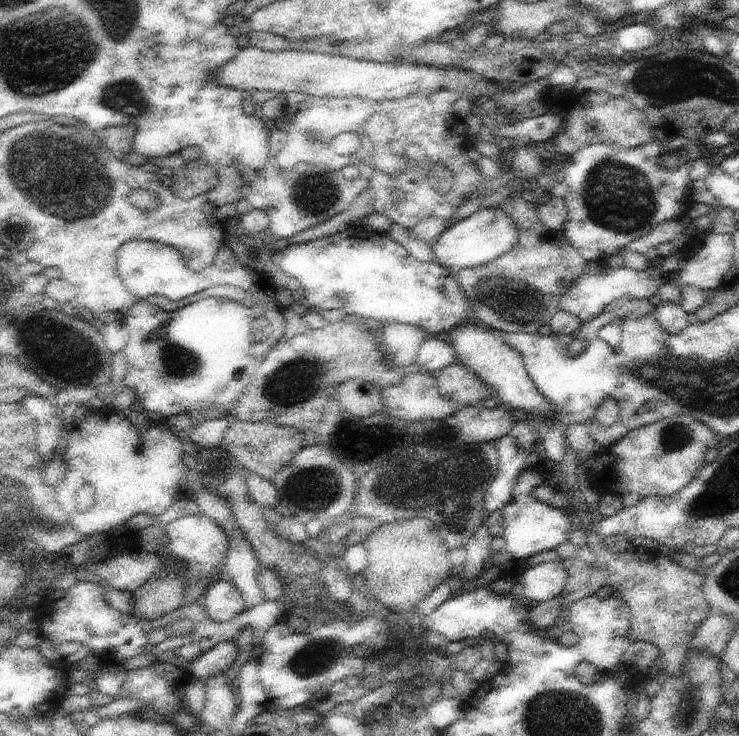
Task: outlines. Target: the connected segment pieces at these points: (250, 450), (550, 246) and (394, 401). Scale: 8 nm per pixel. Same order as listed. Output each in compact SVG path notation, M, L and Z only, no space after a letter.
M231 419L231 425L225 433L221 446L229 452L247 471L256 473L268 481L286 466L294 455L302 448L304 433L284 427L271 421L249 423Z
M519 196L516 199L506 197L499 208L519 229L518 242L510 251L504 252L491 263L459 270L457 279L464 294L472 302L478 319L487 328L506 330L507 333L538 333L541 326L548 324L552 316L561 311L561 296L573 285L573 281L587 273L588 264L563 230L555 231L544 224L538 209L531 202L526 202Z
M421 371L403 377L402 382L390 385L381 390L385 404L384 410L396 419L405 423L417 423L426 419L446 419L459 408L456 401L448 400L439 393L436 374Z

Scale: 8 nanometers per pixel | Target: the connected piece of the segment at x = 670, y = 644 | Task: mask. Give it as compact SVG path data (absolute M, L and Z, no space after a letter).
M596 531L587 534L587 545L595 554L594 563L587 563L579 556L561 560L569 576L562 595L574 602L594 595L604 586L610 588L611 596L622 599L630 609L629 639L655 644L665 671L672 677L682 676L684 660L696 633L712 612L703 591L706 576L670 562L658 550L613 553Z

